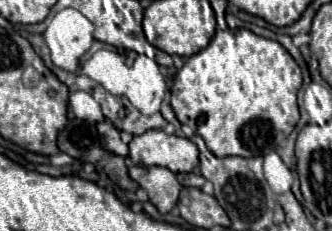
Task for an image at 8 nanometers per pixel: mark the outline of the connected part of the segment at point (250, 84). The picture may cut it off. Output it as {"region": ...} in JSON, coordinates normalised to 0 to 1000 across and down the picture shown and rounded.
{"region":[[[738,121],[654,130],[630,199],[569,242],[515,372],[515,468],[545,537],[581,545],[648,675],[798,675],[834,649],[901,528],[895,398],[907,294],[828,173],[786,165]]]}

